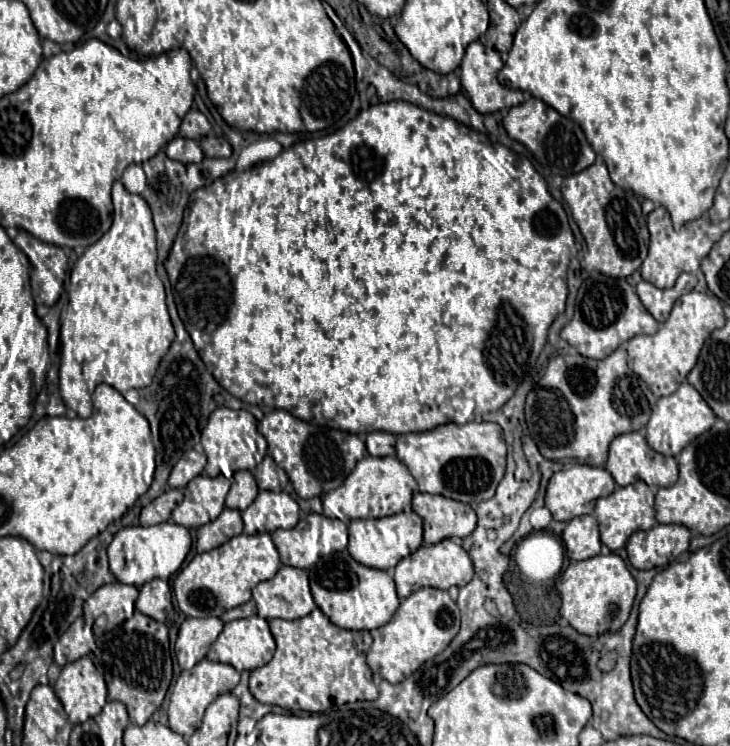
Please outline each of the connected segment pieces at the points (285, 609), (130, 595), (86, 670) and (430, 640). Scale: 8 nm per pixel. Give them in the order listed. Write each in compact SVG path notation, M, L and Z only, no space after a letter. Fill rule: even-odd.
M296 567L280 571L252 589L258 615L264 619L300 619L316 609L308 587L308 573Z
M118 581L102 585L84 603L86 617L94 619L96 635L114 629L116 625L132 617L137 597L138 589L134 585L124 585Z
M90 657L68 663L60 671L58 681L54 683L54 691L62 701L72 725L84 723L98 715L108 701L104 677L94 667Z
M422 587L400 601L400 607L386 625L370 631L374 643L368 651L368 667L374 675L380 675L390 683L400 683L410 677L410 673L414 673L424 661L442 653L442 649L446 649L446 645L456 637L458 629L460 609L456 601L450 599L448 591Z

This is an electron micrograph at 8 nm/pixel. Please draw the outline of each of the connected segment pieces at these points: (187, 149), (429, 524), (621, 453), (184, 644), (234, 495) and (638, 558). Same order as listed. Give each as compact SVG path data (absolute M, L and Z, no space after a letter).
M176 135L168 147L166 147L166 155L170 159L176 159L176 161L182 161L182 163L200 163L202 161L202 149L196 141L192 139L186 139L182 135Z
M414 493L412 507L424 519L424 545L434 545L448 537L464 539L476 529L476 513L466 503L442 495Z
M624 433L624 435L618 435L610 443L610 457L608 457L606 469L610 471L610 475L614 477L614 481L620 487L630 485L638 479L646 481L650 487L668 487L668 485L674 485L674 481L678 481L676 459L674 457L664 457L664 455L656 453L654 449L650 449L646 439L640 433Z
M188 617L180 625L176 639L176 659L180 667L192 669L198 661L202 661L222 629L224 623L218 617L204 617L204 619Z
M238 471L234 473L234 483L230 487L230 493L226 497L226 507L244 511L258 495L256 479L250 471Z
M654 525L648 531L636 531L628 543L626 543L626 551L628 551L628 561L632 567L636 569L654 569L654 567L662 567L670 563L670 557L674 555L674 559L682 553L688 551L690 545L690 531L684 525Z

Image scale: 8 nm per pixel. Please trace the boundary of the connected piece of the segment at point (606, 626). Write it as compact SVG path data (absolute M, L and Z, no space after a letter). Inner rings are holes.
M616 553L596 555L584 561L570 563L564 573L556 579L556 589L560 593L562 605L560 615L582 635L598 637L604 633L620 631L628 621L634 597L636 597L636 581L630 575L626 563Z

